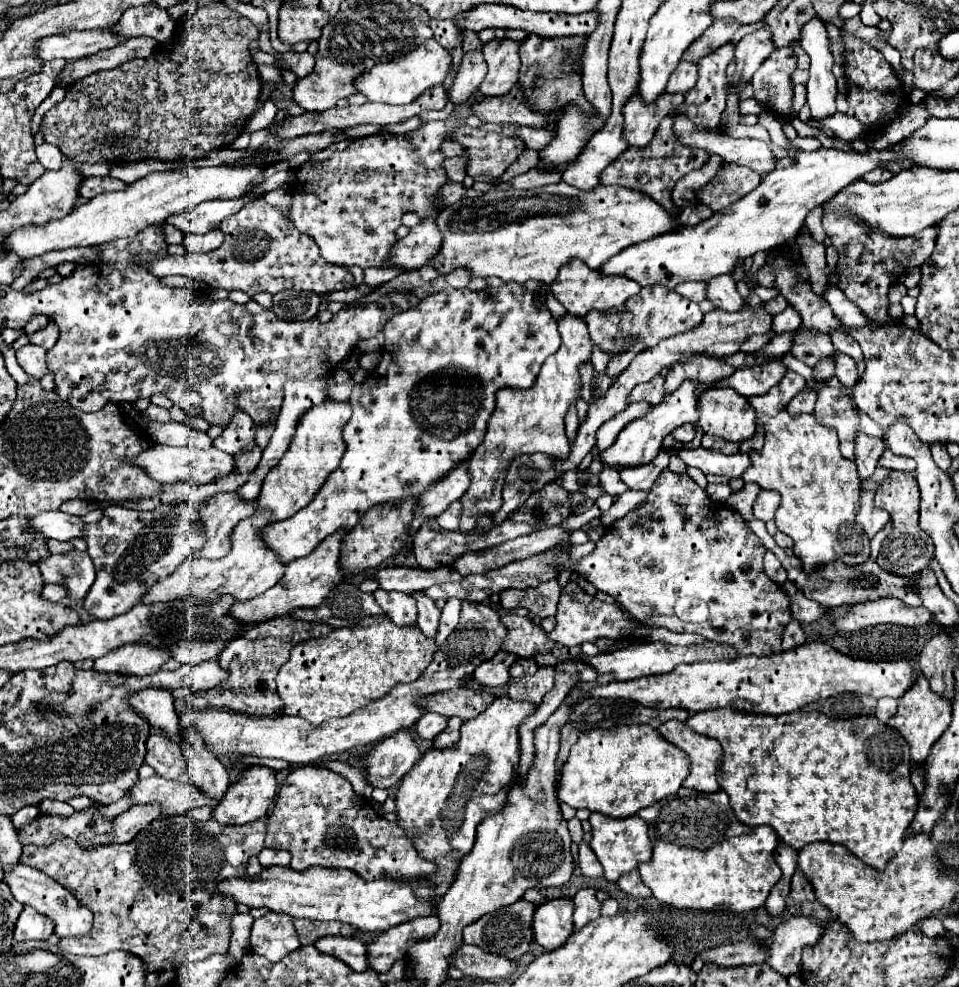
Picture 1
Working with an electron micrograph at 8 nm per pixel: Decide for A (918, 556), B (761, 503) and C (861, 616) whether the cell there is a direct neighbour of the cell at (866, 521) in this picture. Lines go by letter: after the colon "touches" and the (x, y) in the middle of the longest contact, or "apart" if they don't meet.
A: touches (879, 507)
B: apart
C: apart

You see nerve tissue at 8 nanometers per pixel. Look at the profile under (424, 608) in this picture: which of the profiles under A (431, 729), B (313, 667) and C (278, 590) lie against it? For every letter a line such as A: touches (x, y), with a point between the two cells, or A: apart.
A: apart
B: touches (424, 633)
C: apart

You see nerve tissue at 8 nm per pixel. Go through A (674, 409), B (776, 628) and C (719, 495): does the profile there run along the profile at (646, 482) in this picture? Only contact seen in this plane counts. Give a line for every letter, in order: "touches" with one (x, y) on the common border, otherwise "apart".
A: touches (642, 465)
B: touches (657, 477)
C: apart

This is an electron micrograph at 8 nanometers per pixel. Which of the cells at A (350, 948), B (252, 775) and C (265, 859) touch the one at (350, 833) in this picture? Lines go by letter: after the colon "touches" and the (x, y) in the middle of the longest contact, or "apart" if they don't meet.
A: apart
B: touches (273, 803)
C: touches (283, 850)

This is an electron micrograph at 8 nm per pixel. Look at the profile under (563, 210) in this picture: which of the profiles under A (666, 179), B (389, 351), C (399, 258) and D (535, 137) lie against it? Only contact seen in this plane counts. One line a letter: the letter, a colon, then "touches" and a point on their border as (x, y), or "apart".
A: touches (641, 194)
B: touches (514, 281)
C: touches (442, 236)
D: apart

